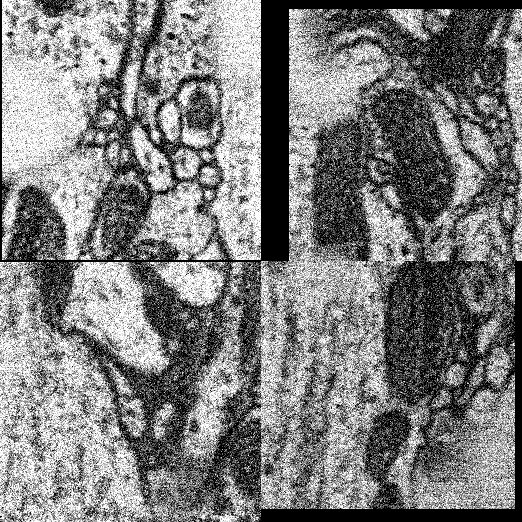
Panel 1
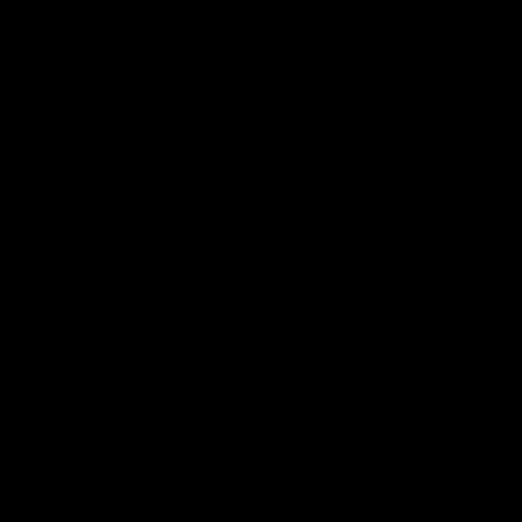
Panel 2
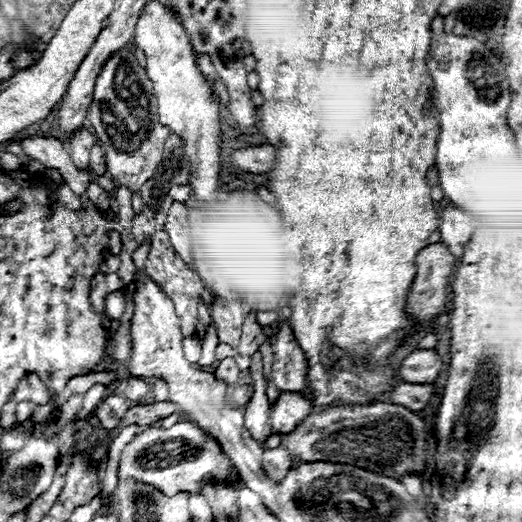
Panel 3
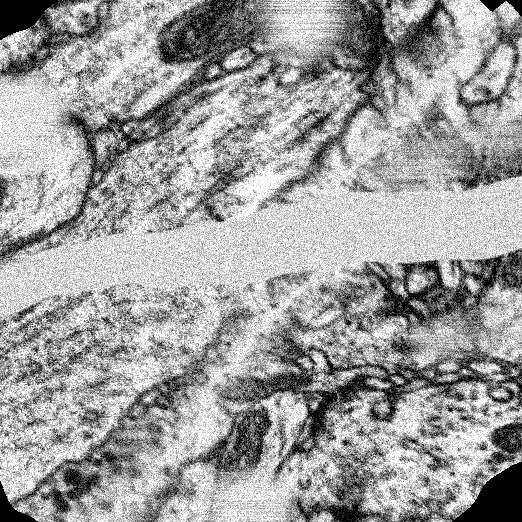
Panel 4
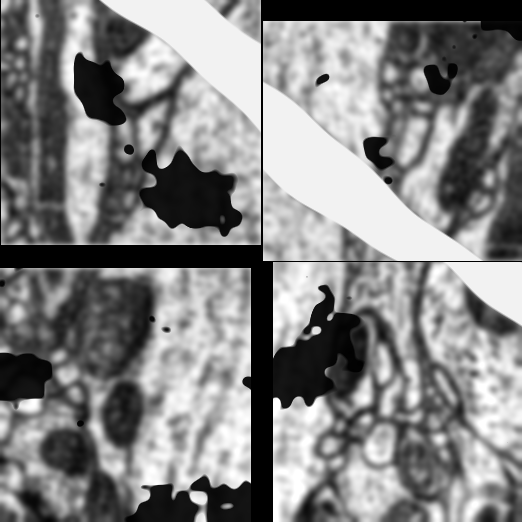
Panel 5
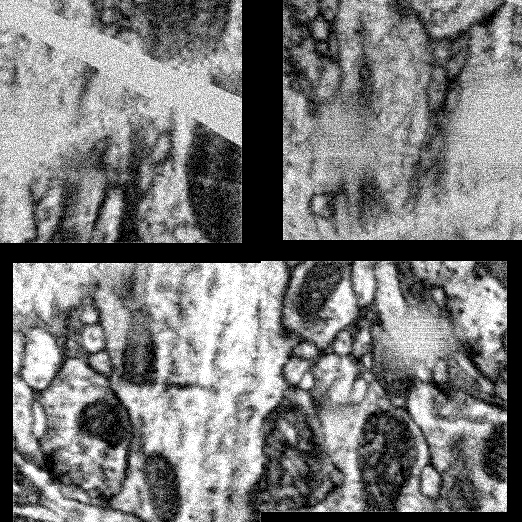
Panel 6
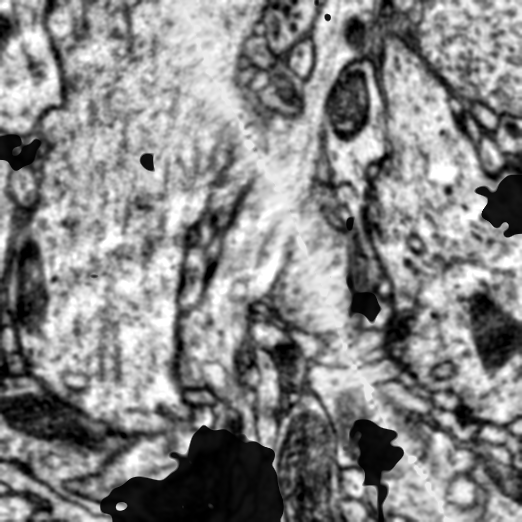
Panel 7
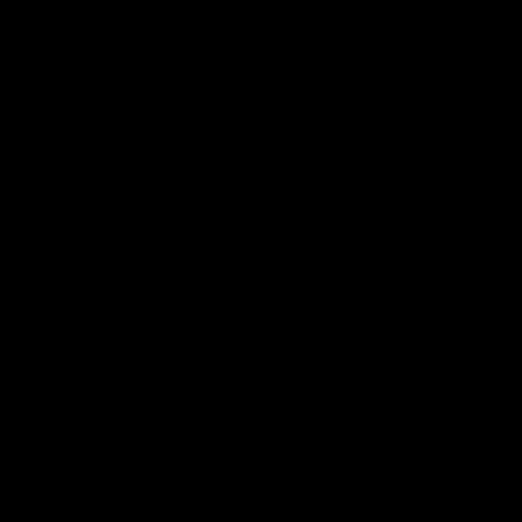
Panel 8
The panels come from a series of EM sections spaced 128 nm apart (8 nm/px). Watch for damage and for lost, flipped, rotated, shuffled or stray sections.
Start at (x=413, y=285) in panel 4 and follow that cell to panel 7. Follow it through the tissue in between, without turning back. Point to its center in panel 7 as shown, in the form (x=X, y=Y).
(x=269, y=402)

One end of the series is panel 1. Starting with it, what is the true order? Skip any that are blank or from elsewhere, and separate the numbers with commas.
1, 5, 6, 7, 4, 3

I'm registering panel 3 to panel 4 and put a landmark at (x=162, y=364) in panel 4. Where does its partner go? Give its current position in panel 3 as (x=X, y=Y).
(x=273, y=129)

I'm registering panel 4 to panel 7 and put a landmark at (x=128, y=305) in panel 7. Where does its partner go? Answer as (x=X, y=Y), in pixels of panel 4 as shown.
(x=281, y=143)

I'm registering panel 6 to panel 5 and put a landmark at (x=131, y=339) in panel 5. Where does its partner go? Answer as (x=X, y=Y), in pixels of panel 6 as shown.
(x=140, y=301)

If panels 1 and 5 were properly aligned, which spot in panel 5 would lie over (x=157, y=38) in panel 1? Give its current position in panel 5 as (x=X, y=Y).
(x=395, y=304)

